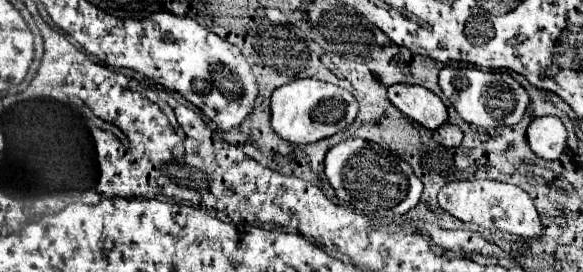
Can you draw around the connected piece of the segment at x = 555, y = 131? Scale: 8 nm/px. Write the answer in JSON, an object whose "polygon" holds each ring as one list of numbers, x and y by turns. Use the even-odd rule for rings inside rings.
{"polygon":[[541,116,529,124,527,140,539,158,557,160,567,146,567,130,557,116]]}

